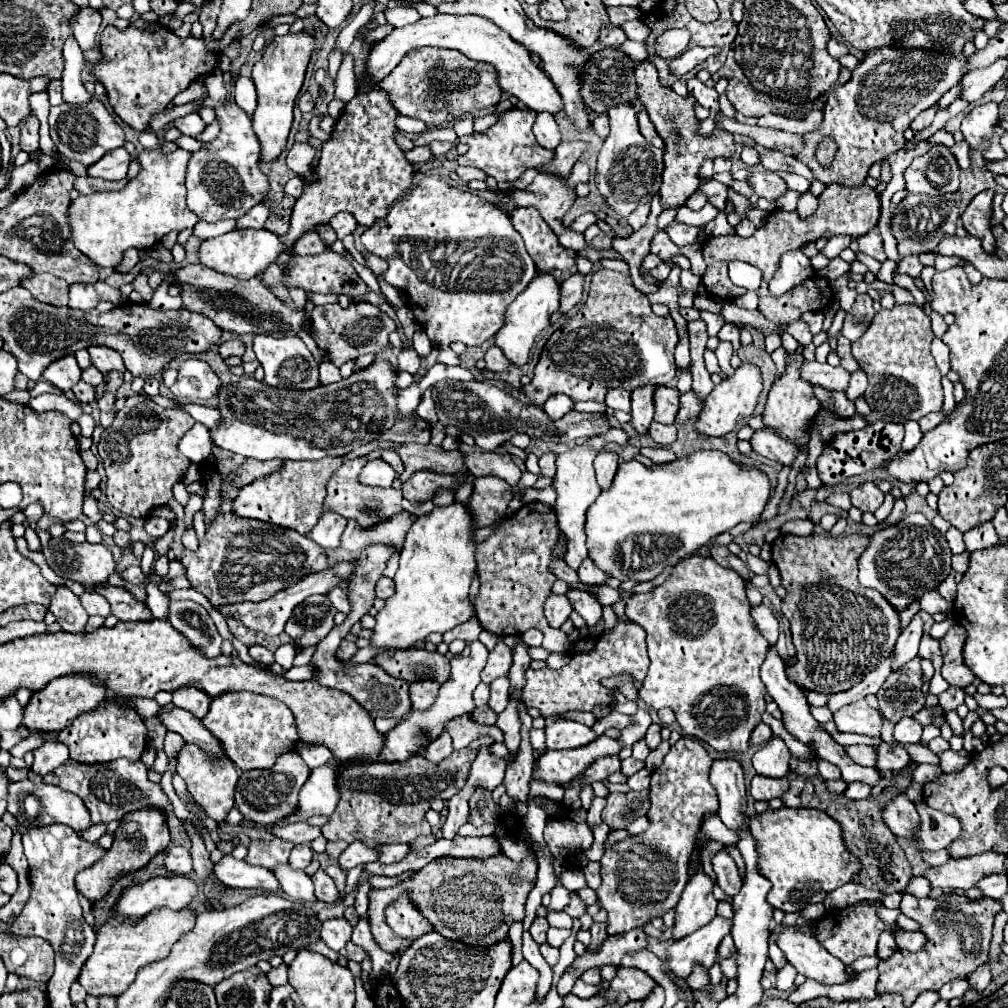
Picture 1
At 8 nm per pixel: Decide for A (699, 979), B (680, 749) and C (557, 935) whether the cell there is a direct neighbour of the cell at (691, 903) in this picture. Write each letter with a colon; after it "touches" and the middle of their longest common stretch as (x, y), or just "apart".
A: apart
B: touches (684, 886)
C: apart

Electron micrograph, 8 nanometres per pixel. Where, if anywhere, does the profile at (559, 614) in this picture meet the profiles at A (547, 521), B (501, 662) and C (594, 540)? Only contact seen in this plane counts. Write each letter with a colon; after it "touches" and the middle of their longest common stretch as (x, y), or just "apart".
A: touches (546, 617)
B: apart
C: apart

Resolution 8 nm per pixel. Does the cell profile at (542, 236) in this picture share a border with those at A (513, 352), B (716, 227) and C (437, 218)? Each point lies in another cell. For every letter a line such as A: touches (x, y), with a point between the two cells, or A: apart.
A: touches (552, 275)
B: apart
C: touches (524, 242)

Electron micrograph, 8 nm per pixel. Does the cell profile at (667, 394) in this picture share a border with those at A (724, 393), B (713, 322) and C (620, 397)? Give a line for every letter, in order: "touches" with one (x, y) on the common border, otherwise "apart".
A: apart
B: apart
C: apart

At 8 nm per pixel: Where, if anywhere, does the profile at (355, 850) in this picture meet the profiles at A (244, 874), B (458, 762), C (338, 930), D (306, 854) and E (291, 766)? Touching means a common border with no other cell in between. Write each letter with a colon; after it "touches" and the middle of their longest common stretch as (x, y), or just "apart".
A: apart
B: touches (365, 842)
C: apart
D: apart
E: apart

